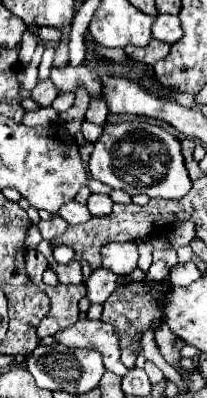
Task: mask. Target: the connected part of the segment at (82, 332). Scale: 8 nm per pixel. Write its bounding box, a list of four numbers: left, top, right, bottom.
[54,319,128,375]

